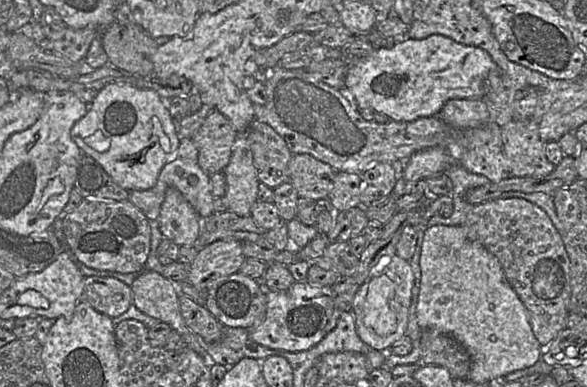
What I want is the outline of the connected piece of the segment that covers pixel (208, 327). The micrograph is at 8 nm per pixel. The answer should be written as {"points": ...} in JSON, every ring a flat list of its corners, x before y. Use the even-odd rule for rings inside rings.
{"points":[[186,296,178,297,181,315,187,326,205,343,221,339,224,326,206,309]]}

